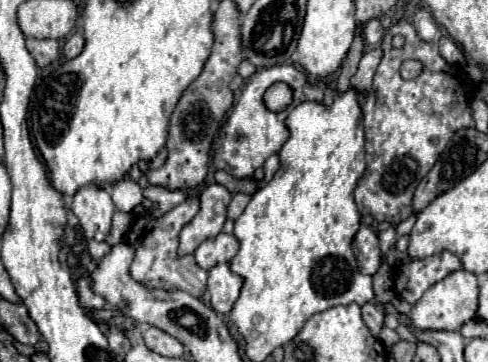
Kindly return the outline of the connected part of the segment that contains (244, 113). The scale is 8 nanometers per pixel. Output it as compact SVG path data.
M275 65L275 67L269 67L269 69L257 71L253 77L247 79L247 85L243 87L239 101L231 109L225 125L219 131L219 137L217 137L215 145L213 145L213 165L215 165L215 169L223 169L223 171L227 171L227 173L231 173L239 179L253 177L253 171L259 169L269 155L277 153L279 147L283 147L283 143L287 141L287 127L285 127L283 119L289 115L289 109L273 113L263 103L265 91L273 83L279 83L279 81L289 83L289 87L293 91L293 103L289 107L295 107L303 101L321 101L323 99L323 89L317 87L317 85L309 85L311 81L307 79L307 75L293 65Z

